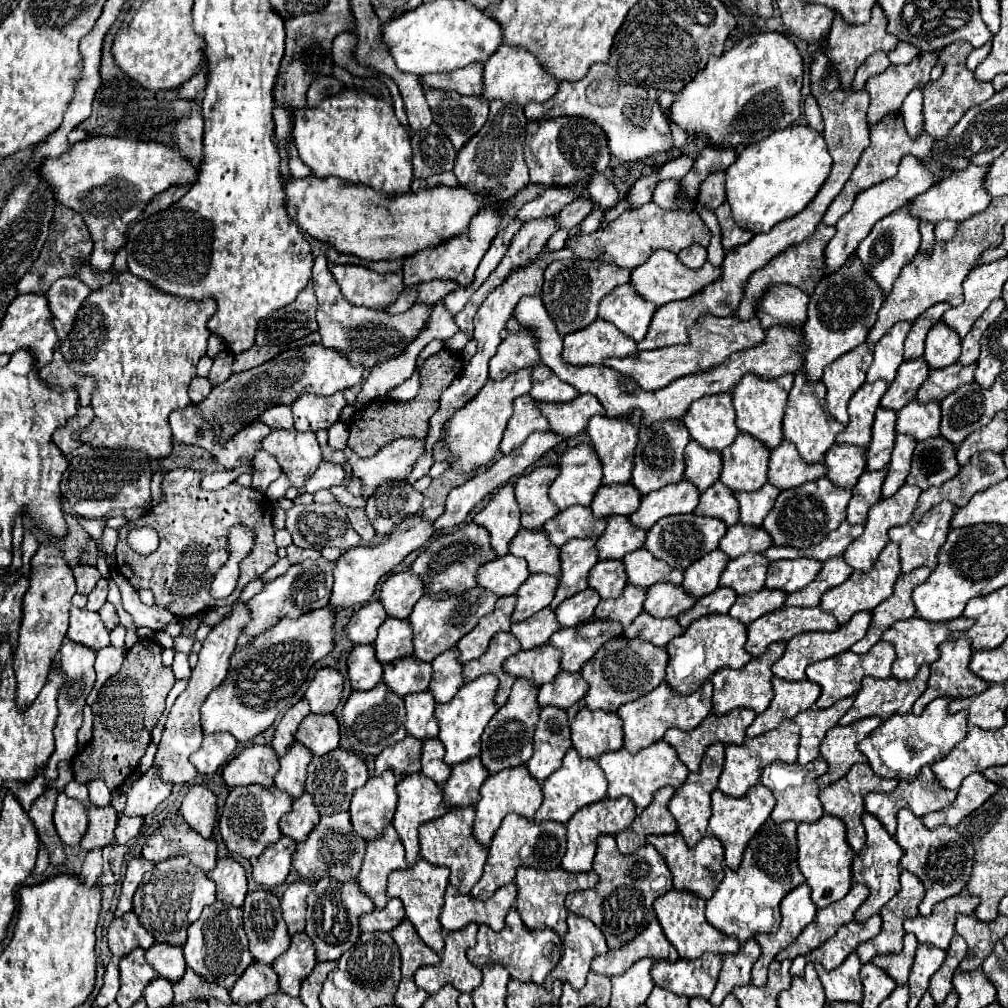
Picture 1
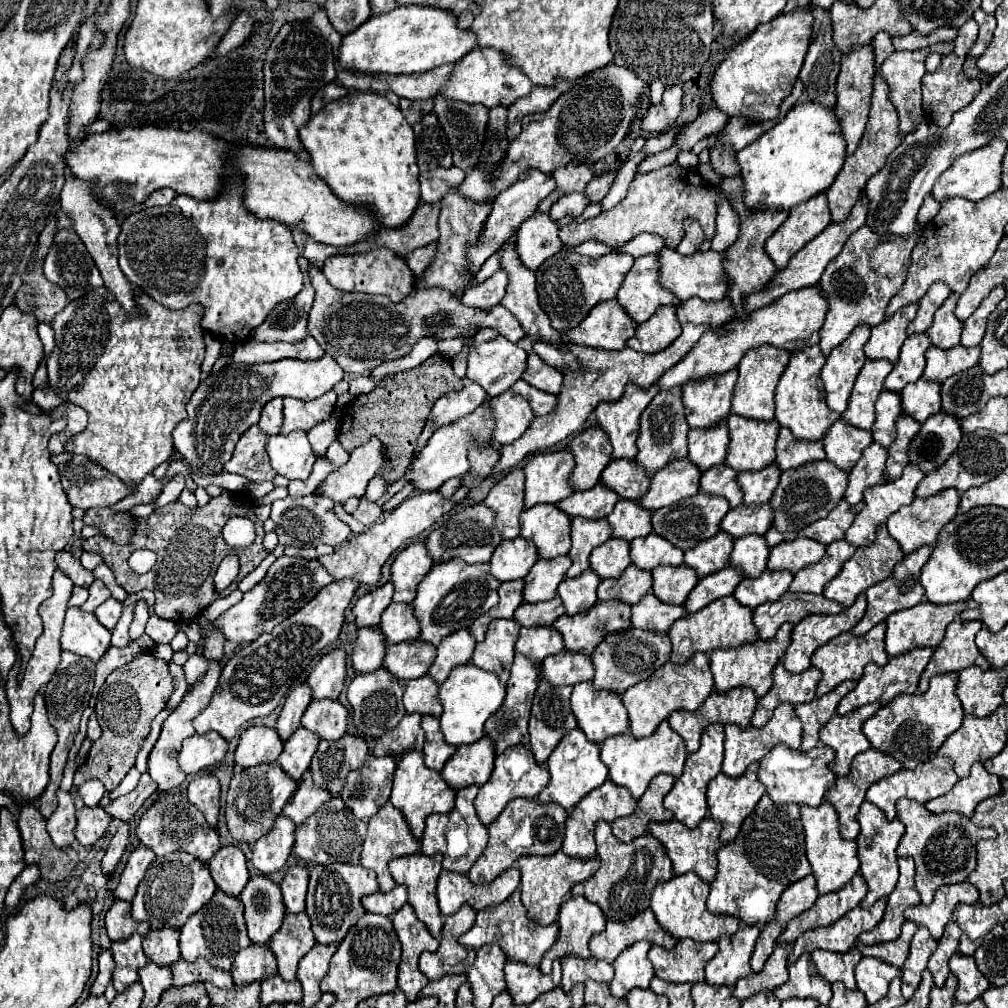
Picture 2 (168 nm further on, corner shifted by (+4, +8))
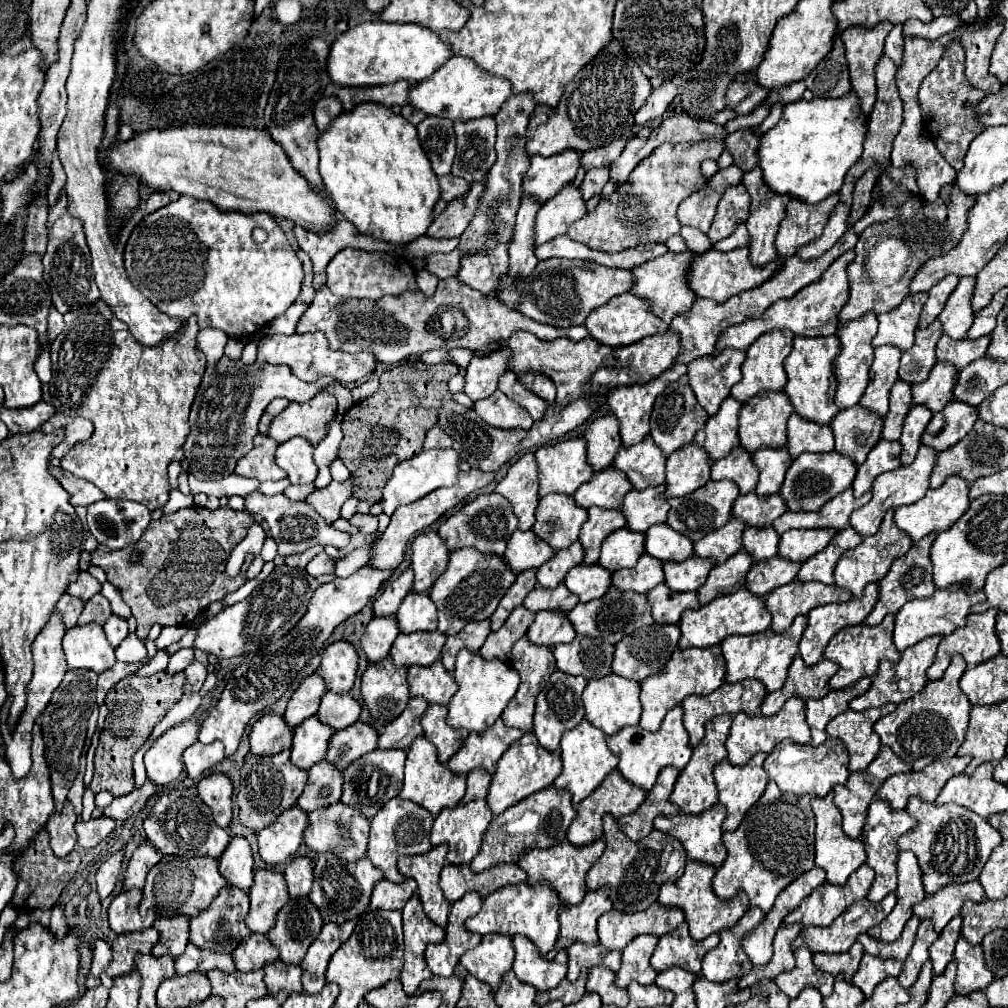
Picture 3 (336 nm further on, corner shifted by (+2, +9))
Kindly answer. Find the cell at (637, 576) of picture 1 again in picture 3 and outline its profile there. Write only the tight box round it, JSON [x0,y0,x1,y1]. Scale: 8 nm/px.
[645,523,693,561]

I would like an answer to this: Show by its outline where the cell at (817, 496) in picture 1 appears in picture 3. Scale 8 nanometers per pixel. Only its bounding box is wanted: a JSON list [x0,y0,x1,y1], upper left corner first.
[779,451,857,511]

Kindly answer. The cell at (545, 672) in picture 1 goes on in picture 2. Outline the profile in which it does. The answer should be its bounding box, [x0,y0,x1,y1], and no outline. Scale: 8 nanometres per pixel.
[515,628,563,662]

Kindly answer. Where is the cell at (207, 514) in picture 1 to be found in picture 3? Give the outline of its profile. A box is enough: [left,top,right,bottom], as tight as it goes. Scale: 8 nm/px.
[91,507,253,639]

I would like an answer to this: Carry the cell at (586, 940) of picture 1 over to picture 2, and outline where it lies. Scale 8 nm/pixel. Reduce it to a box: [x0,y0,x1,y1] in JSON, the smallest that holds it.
[539,896,605,974]

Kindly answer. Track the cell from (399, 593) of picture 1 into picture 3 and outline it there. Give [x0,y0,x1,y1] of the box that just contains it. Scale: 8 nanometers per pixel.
[411,531,447,593]

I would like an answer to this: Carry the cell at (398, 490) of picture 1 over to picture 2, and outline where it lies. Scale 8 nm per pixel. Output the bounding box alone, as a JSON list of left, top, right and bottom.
[353,498,383,526]

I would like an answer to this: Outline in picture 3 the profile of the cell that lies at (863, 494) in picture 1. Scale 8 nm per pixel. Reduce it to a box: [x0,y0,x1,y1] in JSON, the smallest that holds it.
[853,439,901,497]

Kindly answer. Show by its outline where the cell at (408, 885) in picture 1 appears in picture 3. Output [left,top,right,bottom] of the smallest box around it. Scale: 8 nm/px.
[397,845,449,929]

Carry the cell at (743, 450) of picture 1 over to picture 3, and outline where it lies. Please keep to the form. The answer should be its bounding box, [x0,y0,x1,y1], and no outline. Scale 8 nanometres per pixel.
[739,391,791,453]

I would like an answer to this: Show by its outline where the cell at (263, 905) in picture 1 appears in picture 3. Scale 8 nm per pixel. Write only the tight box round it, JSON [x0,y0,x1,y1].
[245,869,289,933]

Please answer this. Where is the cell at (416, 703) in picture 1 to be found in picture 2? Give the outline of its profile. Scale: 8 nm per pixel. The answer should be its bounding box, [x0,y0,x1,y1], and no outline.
[403,674,441,716]

